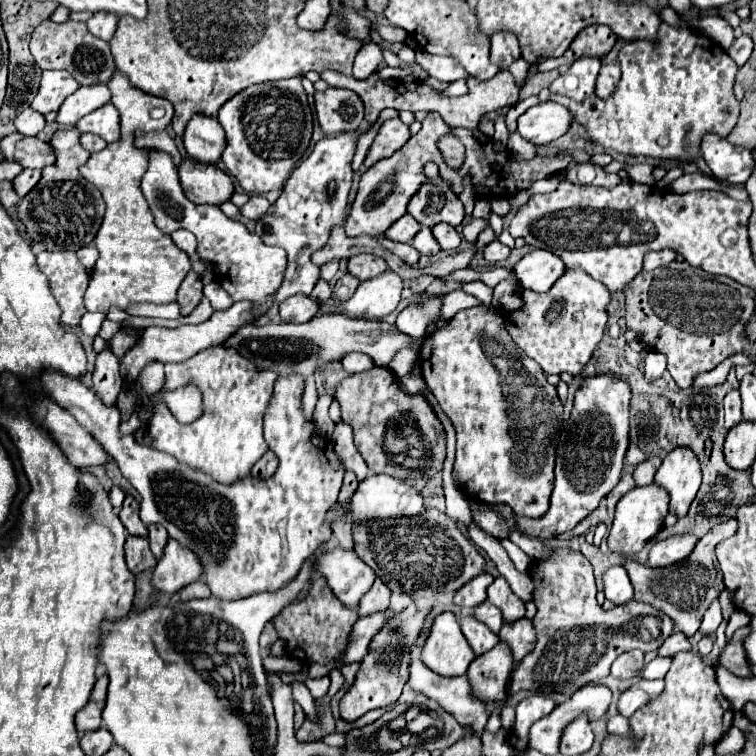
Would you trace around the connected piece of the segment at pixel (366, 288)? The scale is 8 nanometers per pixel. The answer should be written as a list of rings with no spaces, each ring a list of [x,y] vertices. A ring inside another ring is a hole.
[[[385,272],[379,278],[361,282],[353,298],[343,302],[339,310],[349,318],[385,318],[397,308],[401,290],[403,280],[393,272]]]

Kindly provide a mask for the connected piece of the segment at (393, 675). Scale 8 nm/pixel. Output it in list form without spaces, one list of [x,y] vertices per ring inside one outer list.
[[[411,604],[401,614],[397,614],[397,618],[389,620],[379,630],[379,634],[371,640],[369,654],[363,658],[353,686],[349,688],[349,692],[343,696],[343,700],[339,704],[343,720],[351,722],[369,710],[385,708],[385,706],[391,706],[397,702],[397,698],[401,696],[403,684],[407,682],[407,676],[409,676],[409,660],[411,660],[409,650],[423,628],[423,620],[425,620],[427,612],[429,610],[417,610],[415,604]]]

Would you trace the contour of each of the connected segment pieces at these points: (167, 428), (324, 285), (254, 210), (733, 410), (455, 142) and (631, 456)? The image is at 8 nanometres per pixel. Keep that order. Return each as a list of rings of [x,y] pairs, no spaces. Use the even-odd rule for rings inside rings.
[[[227,346],[205,348],[185,362],[165,364],[165,384],[157,394],[161,396],[185,384],[193,384],[203,394],[203,414],[191,424],[181,424],[163,400],[157,400],[147,422],[151,446],[175,456],[191,468],[207,472],[221,484],[233,484],[247,478],[255,462],[267,452],[267,442],[263,438],[263,416],[273,396],[275,378],[277,376],[273,372],[259,372],[251,360]]]
[[[319,278],[319,282],[315,284],[315,288],[313,288],[313,292],[311,292],[311,298],[317,300],[317,302],[323,302],[323,300],[327,300],[329,296],[331,296],[331,286],[329,286],[329,282],[325,282],[323,278]]]
[[[253,194],[251,196],[251,200],[241,208],[241,212],[243,212],[243,216],[245,218],[253,218],[253,220],[259,220],[261,216],[265,216],[267,214],[267,210],[269,210],[269,200],[265,198],[265,196],[261,196],[261,194]]]
[[[731,390],[727,396],[725,396],[725,428],[733,428],[737,422],[743,420],[743,414],[741,414],[741,396],[739,396],[739,390]]]
[[[447,134],[439,139],[438,148],[441,148],[449,166],[453,166],[453,168],[462,166],[465,158],[465,147],[460,140],[451,134]]]
[[[629,444],[629,448],[627,448],[627,454],[625,454],[625,464],[627,466],[637,466],[639,462],[643,462],[645,460],[645,454],[635,446],[635,444]]]

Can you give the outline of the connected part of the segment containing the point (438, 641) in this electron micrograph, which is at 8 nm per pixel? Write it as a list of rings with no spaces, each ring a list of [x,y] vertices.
[[[453,612],[437,614],[423,644],[421,660],[441,676],[461,676],[473,658],[457,616]]]

